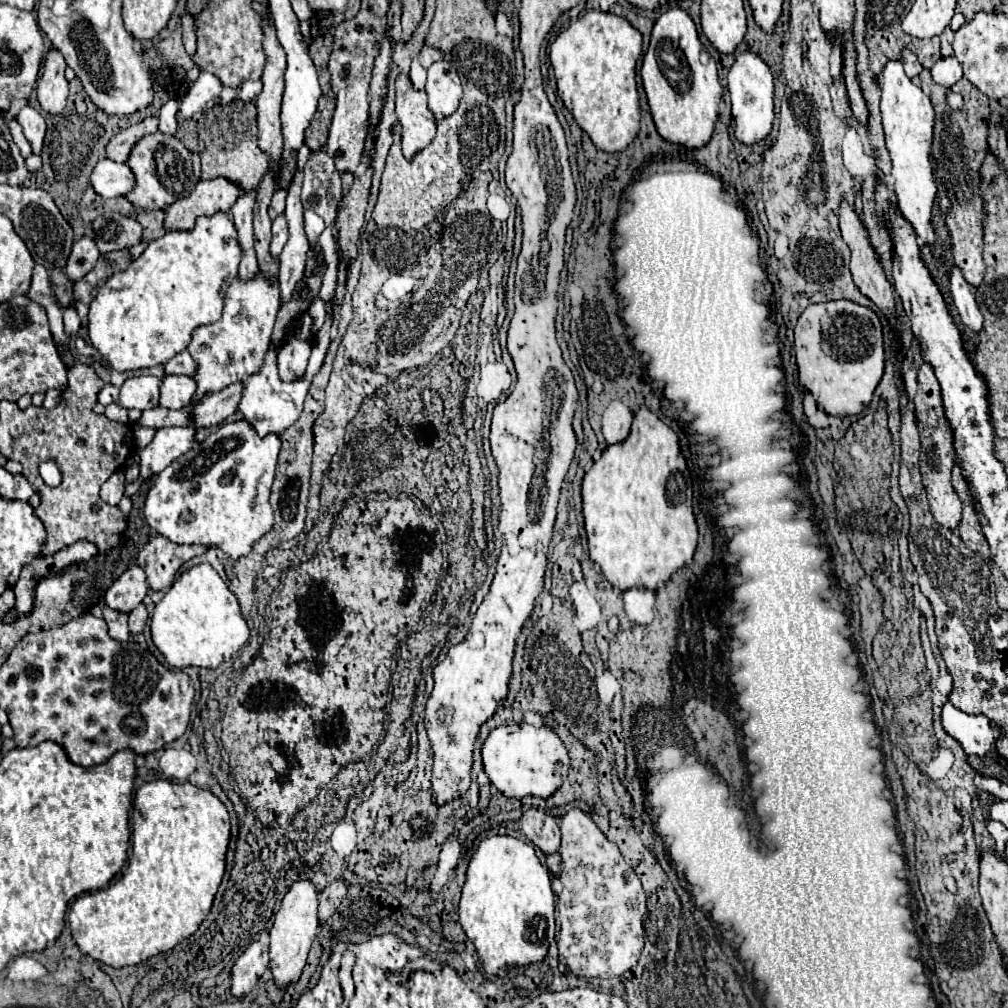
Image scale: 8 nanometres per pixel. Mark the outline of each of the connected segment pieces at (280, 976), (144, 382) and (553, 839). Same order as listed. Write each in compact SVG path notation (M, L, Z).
M310 879L292 883L282 899L282 905L274 917L274 925L270 929L270 969L276 985L286 987L300 979L318 925L318 891L314 883Z
M152 375L126 379L124 385L120 387L118 405L124 409L140 409L140 411L156 407L158 405L158 387L160 387L160 379L152 377Z
M528 809L520 817L520 829L546 855L560 849L560 829L552 815L538 809Z

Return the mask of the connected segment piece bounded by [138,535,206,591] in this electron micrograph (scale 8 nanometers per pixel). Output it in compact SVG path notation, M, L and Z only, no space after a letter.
M164 537L150 539L140 555L138 565L144 569L150 591L168 591L174 583L174 575L178 569L192 557L202 555L206 551L204 545L178 545Z

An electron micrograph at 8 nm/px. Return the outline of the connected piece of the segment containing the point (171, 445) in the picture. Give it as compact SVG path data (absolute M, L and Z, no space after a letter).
M196 425L184 427L162 427L156 431L152 443L140 449L140 477L160 473L168 463L192 449L196 441Z

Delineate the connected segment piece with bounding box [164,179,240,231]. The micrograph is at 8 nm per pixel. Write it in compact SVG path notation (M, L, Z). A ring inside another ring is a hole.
M226 179L198 181L196 189L172 203L164 217L166 231L190 231L200 215L216 215L216 211L228 213L232 203L236 203L240 189Z

